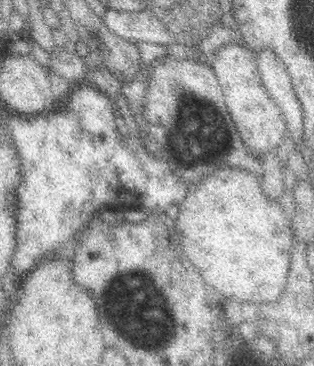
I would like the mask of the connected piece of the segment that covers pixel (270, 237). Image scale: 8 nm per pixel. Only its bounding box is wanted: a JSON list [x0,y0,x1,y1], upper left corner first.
[174,168,292,304]

